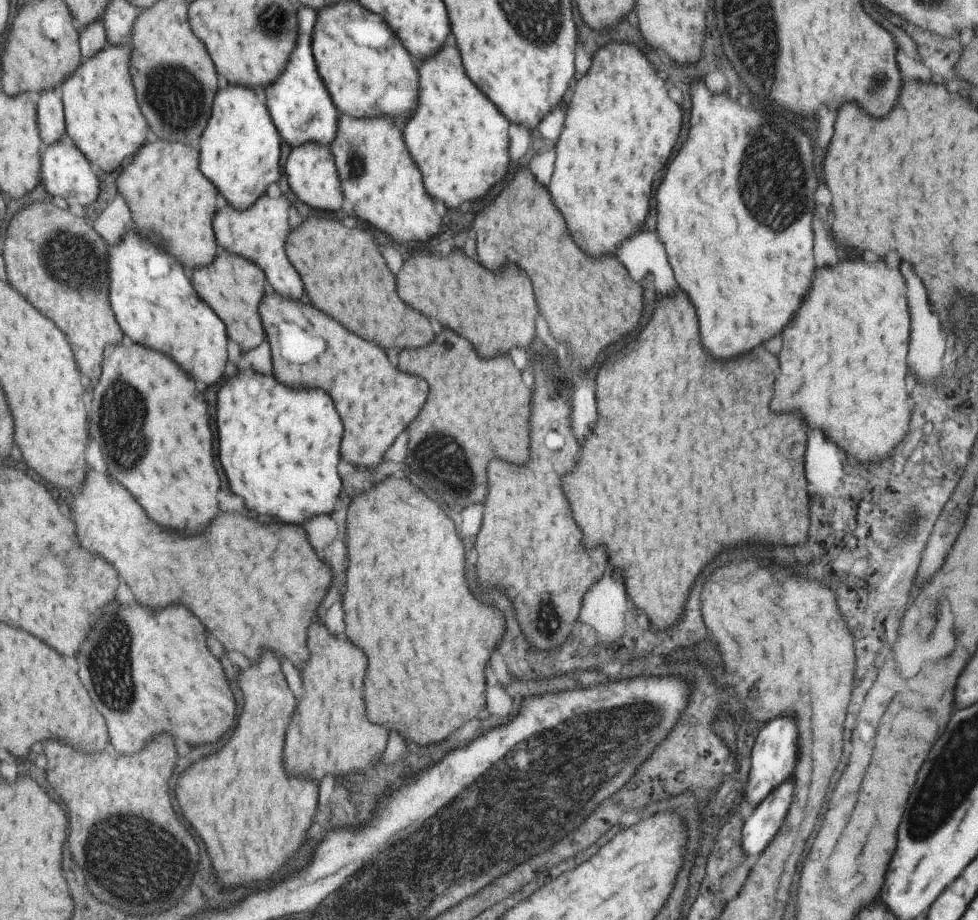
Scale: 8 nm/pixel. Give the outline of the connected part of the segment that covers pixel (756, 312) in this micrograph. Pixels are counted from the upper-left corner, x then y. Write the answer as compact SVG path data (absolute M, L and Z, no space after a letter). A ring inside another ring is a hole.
M694 82L692 86L692 118L690 118L690 130L688 130L688 140L684 146L678 150L676 158L672 160L672 166L668 166L668 174L664 176L664 182L660 184L660 194L656 194L656 212L658 212L658 238L664 242L664 250L668 254L668 262L674 270L676 282L682 292L700 306L700 330L704 330L702 346L708 346L708 352L714 358L732 358L744 352L750 352L752 348L764 344L772 336L780 334L784 326L794 318L798 312L804 296L810 290L812 276L814 276L814 256L812 256L812 246L814 246L814 232L812 232L812 214L814 214L814 192L818 186L816 174L814 174L814 150L812 142L802 132L798 126L772 126L772 124L788 124L778 112L770 108L770 112L754 110L754 108L740 108L738 102L730 100L726 94L722 96L712 96L706 88L704 82ZM754 126L768 126L768 128L758 128L762 134L754 134Z

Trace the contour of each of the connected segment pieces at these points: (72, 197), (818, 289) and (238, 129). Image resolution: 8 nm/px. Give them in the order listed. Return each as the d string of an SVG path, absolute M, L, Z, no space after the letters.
M66 135L60 142L51 147L44 148L43 153L43 180L45 188L53 196L61 196L68 204L80 204L80 206L92 206L100 196L100 175L97 167L80 150L75 140Z
M848 260L838 264L832 270L816 270L816 286L812 286L812 294L808 294L808 302L804 302L804 310L796 314L796 322L784 330L784 342L780 350L780 358L784 360L784 370L780 374L780 398L776 398L776 410L778 412L792 412L796 410L804 422L808 422L808 428L818 428L830 436L832 442L838 442L838 446L844 450L846 456L850 456L854 462L872 464L888 458L895 451L894 448L904 440L910 428L910 404L908 404L908 392L906 392L906 356L908 356L908 338L910 338L910 312L908 312L908 300L906 300L906 286L904 278L898 270L888 268L884 262L868 264L864 260Z
M228 86L220 92L220 98L216 98L216 110L212 114L212 122L208 130L203 134L202 142L202 170L209 179L219 188L228 204L240 209L252 208L268 192L272 184L278 184L282 180L282 134L279 126L276 126L271 108L268 108L254 89L250 87Z

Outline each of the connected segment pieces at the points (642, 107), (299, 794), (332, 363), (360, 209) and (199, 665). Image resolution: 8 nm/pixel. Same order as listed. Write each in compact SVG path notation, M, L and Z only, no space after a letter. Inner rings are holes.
M608 44L602 50L596 52L594 60L592 60L592 68L590 72L576 84L572 102L568 106L566 112L566 122L564 122L564 130L560 134L558 146L556 146L556 166L554 166L554 174L548 186L552 186L552 198L556 198L556 206L560 206L560 210L564 210L564 214L568 214L568 226L572 226L572 238L576 238L576 242L580 242L580 246L584 246L584 250L588 250L588 254L592 254L592 258L602 256L602 254L614 254L618 244L622 244L622 240L626 240L628 236L632 236L646 220L648 212L650 212L650 198L652 198L652 184L656 174L666 166L666 162L672 156L672 150L676 146L676 140L680 138L680 122L682 122L682 112L680 108L670 100L668 96L668 88L666 82L654 72L654 68L648 64L648 60L642 56L642 52L636 46L628 46L628 44Z
M266 652L260 672L246 672L242 686L250 698L244 702L242 724L236 726L234 738L214 760L210 756L188 770L176 789L186 818L210 848L210 856L226 888L230 888L230 878L234 888L262 884L286 868L306 844L320 802L316 782L286 778L282 766L286 734L298 700L290 690L276 654ZM268 792L272 792L272 800L268 800ZM262 828L266 828L266 834L262 834Z
M268 284L262 316L273 346L276 378L288 382L288 386L332 390L332 398L336 398L336 406L340 406L340 414L348 422L348 434L344 438L346 462L364 468L378 466L398 434L418 416L428 396L428 384L418 376L396 370L376 344L348 332L346 326L326 312L280 296L272 284Z
M344 114L339 136L331 146L344 178L345 198L370 226L384 230L398 244L428 242L438 236L442 218L426 194L420 170L412 162L400 130L392 120L356 120Z
M116 602L114 606L106 608L102 624L92 632L88 642L84 642L78 660L82 666L84 684L94 696L100 712L108 718L112 744L120 754L138 754L152 744L152 738L166 732L194 746L216 744L236 724L238 702L228 682L224 664L208 646L204 622L184 606L152 612L144 606L126 608L124 604Z

